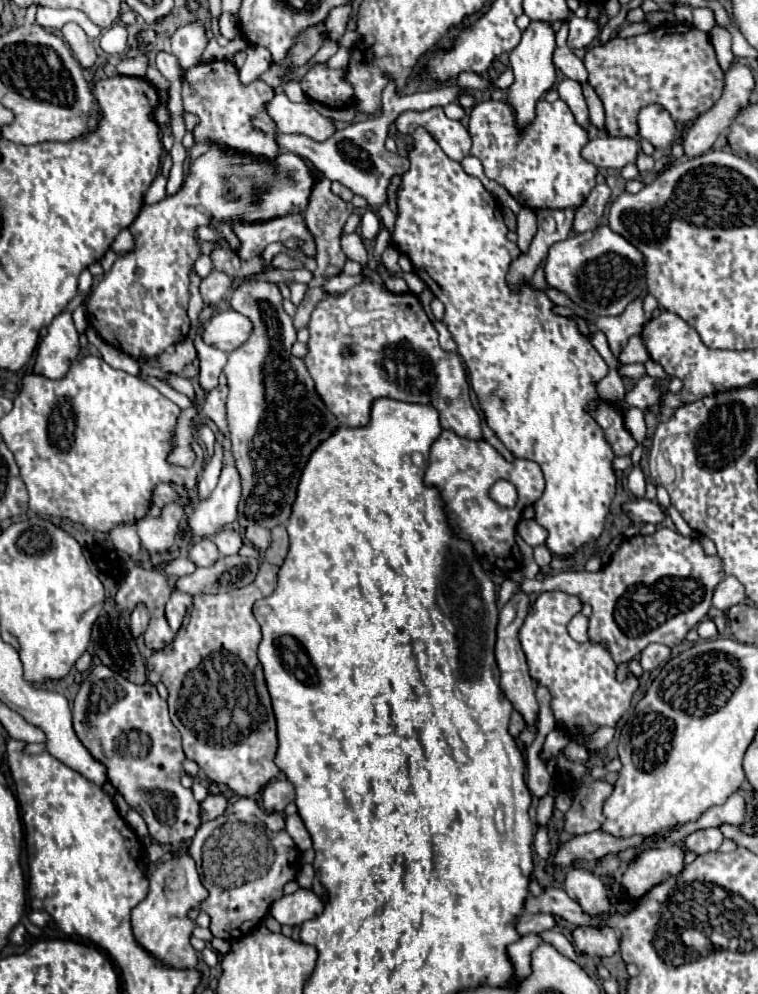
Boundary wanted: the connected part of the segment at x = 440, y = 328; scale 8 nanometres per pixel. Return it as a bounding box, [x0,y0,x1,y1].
[435,321,457,351]

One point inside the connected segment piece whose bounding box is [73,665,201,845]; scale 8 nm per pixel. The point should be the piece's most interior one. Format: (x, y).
(127, 727)

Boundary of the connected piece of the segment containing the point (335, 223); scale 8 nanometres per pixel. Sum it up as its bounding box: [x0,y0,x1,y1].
[293,157,353,329]

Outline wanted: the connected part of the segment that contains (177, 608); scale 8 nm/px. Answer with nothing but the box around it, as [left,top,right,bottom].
[165,591,191,631]

